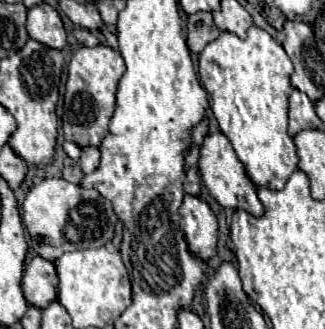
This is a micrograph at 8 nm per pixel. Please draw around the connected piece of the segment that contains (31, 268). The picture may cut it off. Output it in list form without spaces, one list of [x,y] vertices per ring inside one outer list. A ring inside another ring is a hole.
[[[34,256],[22,276],[22,292],[26,302],[44,310],[46,304],[56,300],[56,286],[58,286],[58,276],[54,262]]]

